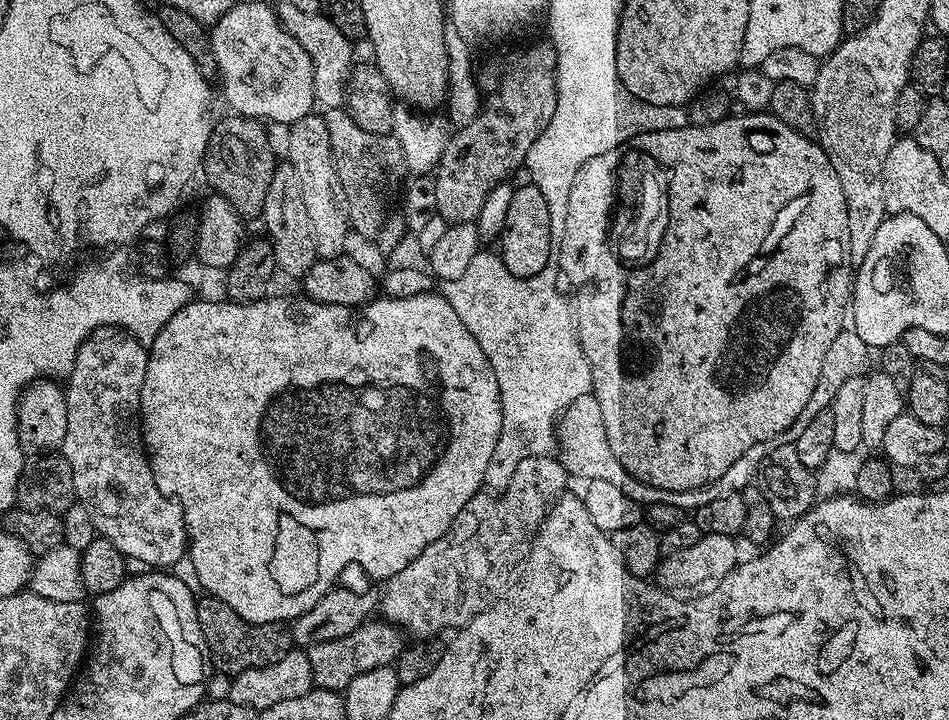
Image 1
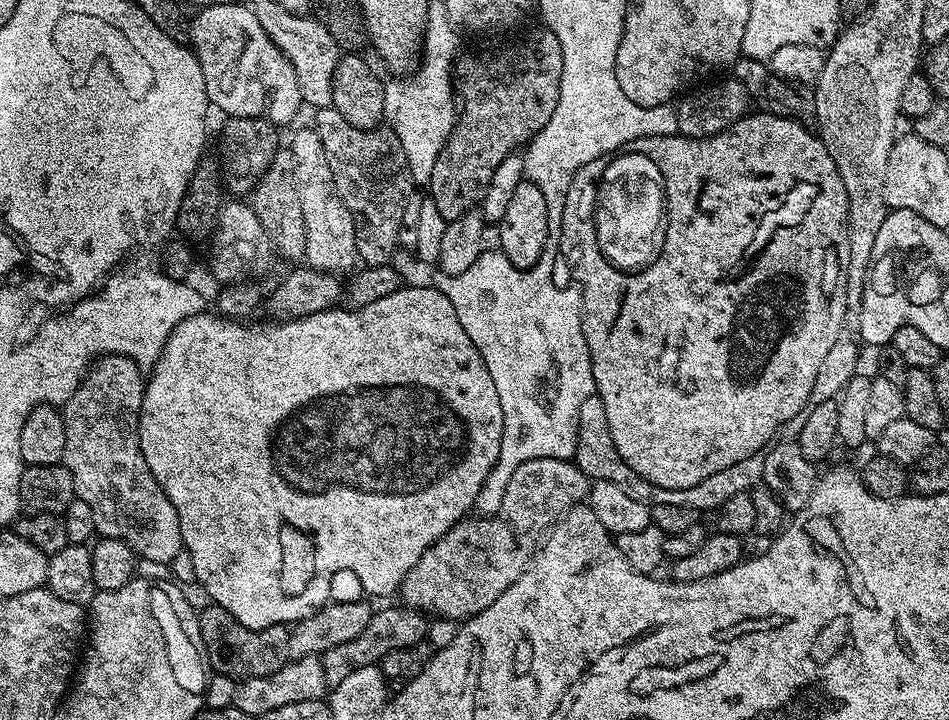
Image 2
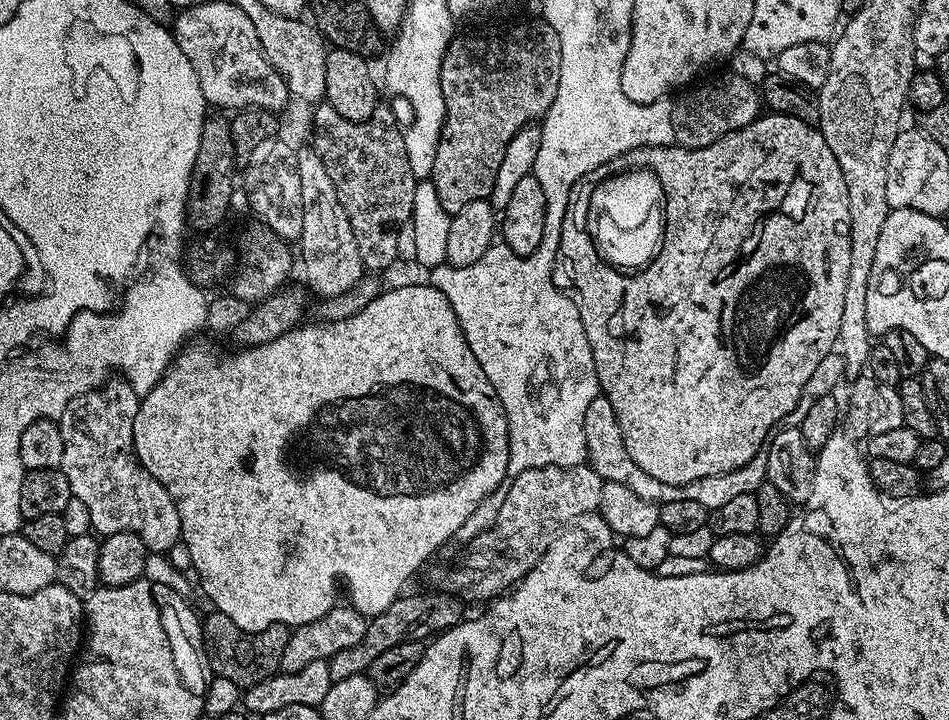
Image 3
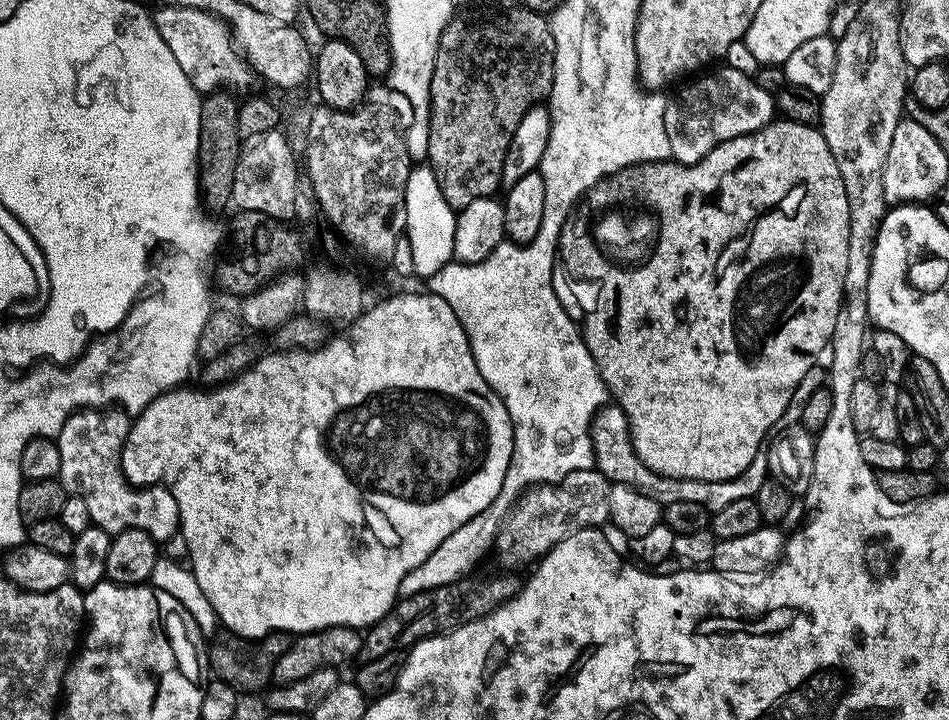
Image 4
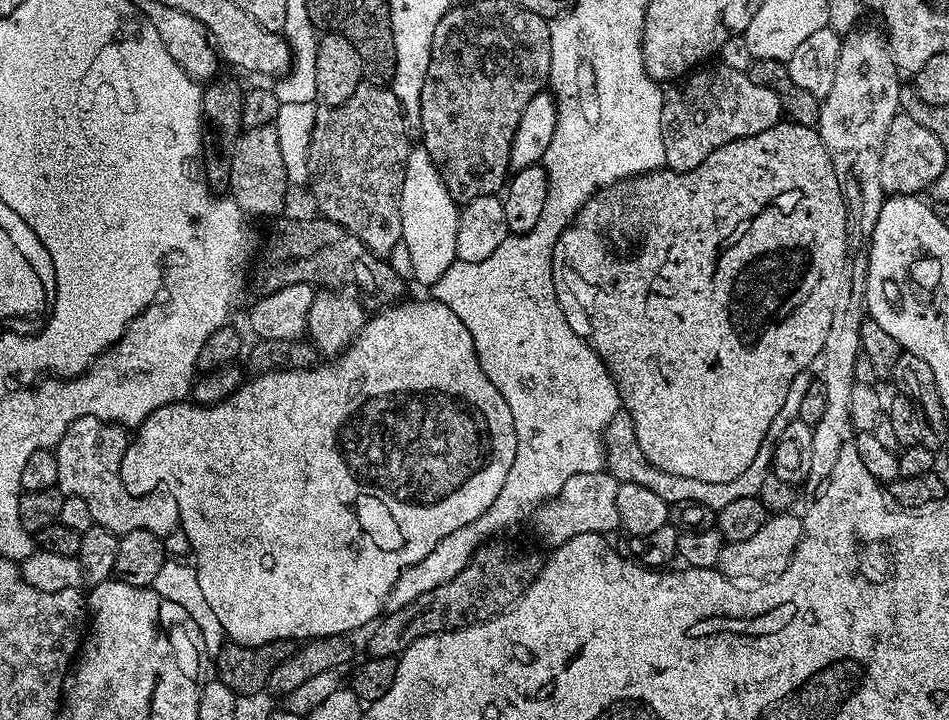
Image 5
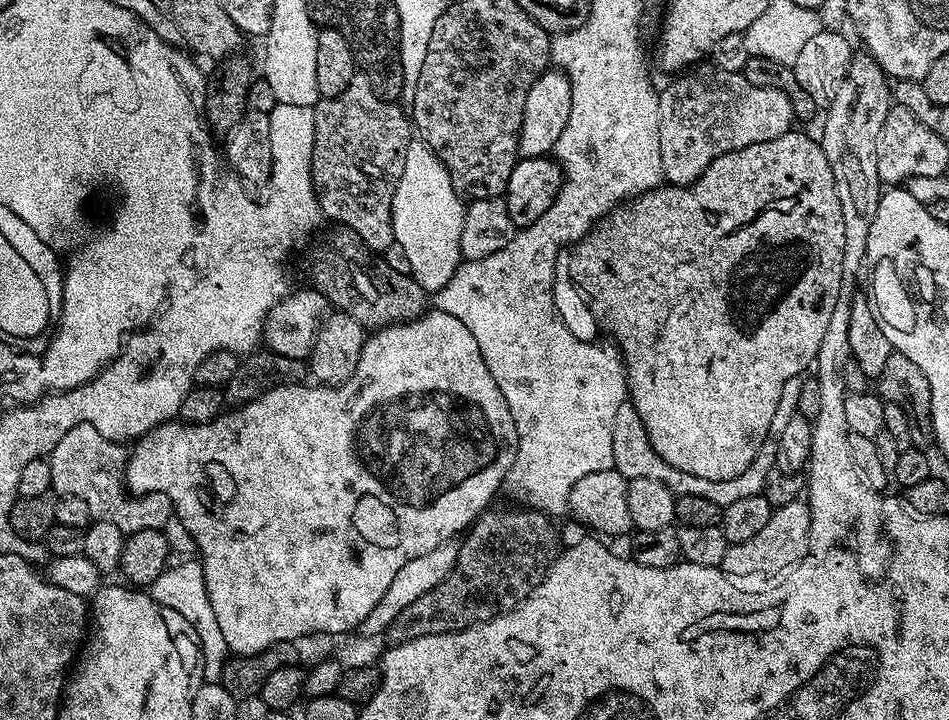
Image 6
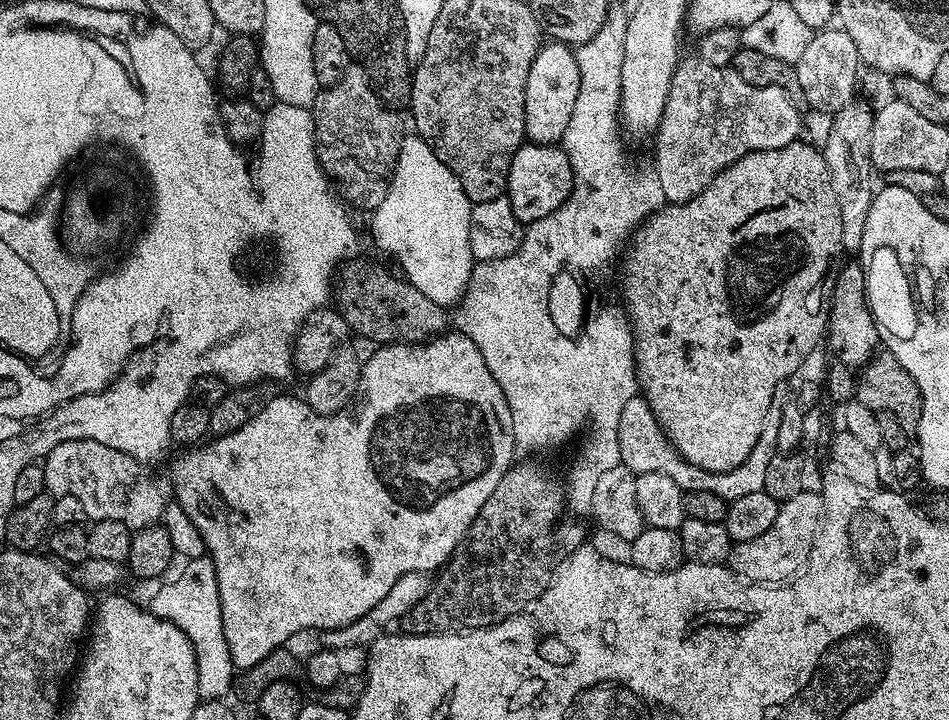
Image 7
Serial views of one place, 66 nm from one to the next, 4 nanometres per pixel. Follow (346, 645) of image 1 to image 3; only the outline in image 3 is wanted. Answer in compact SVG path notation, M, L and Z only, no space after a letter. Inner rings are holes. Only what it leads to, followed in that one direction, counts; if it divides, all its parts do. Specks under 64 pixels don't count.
M402 594L389 608L382 610L377 616L373 616L368 620L366 638L362 638L362 642L358 642L358 646L350 646L350 650L342 650L341 653L332 656L331 660L328 661L328 665L330 666L330 674L333 681L350 678L351 676L365 675L370 662L374 662L374 658L379 658L385 650L390 650L388 644L398 646L396 640L400 640L400 636L404 636L404 632L408 632L408 628L412 628L412 624L416 624L416 620L420 620L420 616L428 616L428 612L432 612L432 608L436 608L436 612L440 612L440 624L447 624L450 628L452 625L459 624L461 620L465 619L465 605L451 595L408 595Z

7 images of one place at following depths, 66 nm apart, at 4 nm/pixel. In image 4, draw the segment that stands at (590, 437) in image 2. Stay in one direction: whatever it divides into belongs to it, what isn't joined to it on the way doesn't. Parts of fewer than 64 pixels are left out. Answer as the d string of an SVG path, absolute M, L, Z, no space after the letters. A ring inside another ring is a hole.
M605 402L597 409L592 418L592 459L597 472L607 478L612 484L625 484L642 494L646 498L654 498L654 502L666 505L670 502L698 502L703 508L707 508L709 513L722 510L722 506L729 502L738 502L738 498L755 498L758 494L758 486L769 479L768 474L768 449L760 448L758 454L754 454L754 462L738 474L738 478L730 478L722 482L706 482L705 480L679 480L658 474L650 470L638 458L638 454L632 445L632 435L628 429L628 419L618 405L614 402Z

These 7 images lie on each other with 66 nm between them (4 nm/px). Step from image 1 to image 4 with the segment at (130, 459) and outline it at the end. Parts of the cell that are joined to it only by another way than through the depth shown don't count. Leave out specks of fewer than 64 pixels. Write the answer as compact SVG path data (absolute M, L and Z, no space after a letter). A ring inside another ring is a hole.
M89 406L73 412L58 437L58 479L70 496L77 496L86 502L95 527L110 534L131 528L146 530L150 538L165 542L175 537L180 527L178 502L174 502L174 494L170 494L163 486L137 486L124 476L120 455L122 446L128 440L129 427L129 413L116 406L108 406L103 410Z

